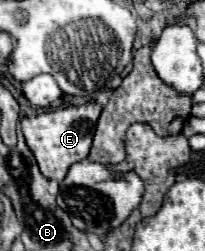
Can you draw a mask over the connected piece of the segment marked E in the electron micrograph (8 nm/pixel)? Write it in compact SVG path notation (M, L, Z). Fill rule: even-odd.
M88 102L84 106L68 106L68 108L48 110L48 112L34 116L34 118L22 120L22 134L26 138L26 144L32 150L34 158L40 166L40 172L46 178L52 178L52 180L58 180L58 182L64 180L68 168L74 162L80 162L88 156L100 112L102 112L100 104Z

